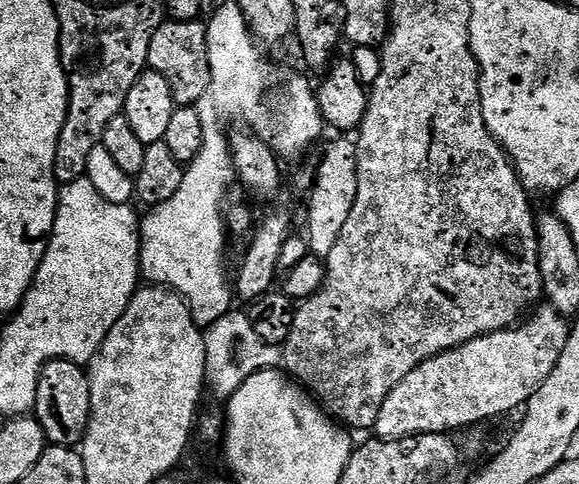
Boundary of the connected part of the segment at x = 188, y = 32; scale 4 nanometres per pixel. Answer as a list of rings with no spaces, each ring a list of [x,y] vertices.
[[[166,19],[151,35],[148,68],[163,75],[171,86],[173,104],[177,107],[193,107],[203,99],[211,83],[211,63],[207,51],[207,25],[204,20],[175,21]]]

